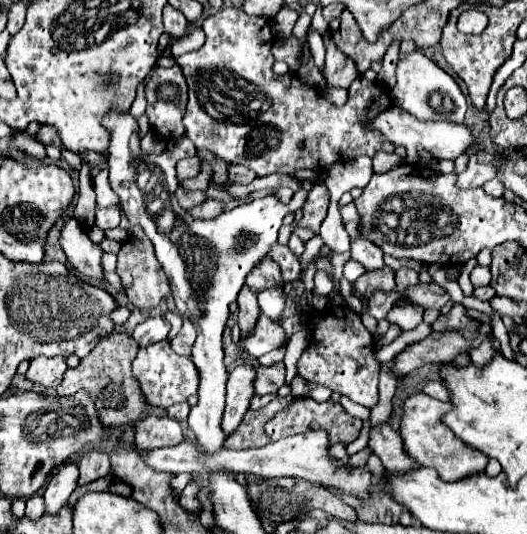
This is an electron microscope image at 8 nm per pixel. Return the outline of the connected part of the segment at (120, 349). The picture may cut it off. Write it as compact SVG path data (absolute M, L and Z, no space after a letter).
M113 333L105 337L85 359L79 361L75 369L65 371L65 379L57 387L57 395L71 397L79 389L85 389L91 393L93 403L97 407L97 417L103 425L121 427L125 423L137 423L149 411L149 405L145 405L137 379L131 373L131 361L135 359L137 349L137 343L133 343L127 333Z

